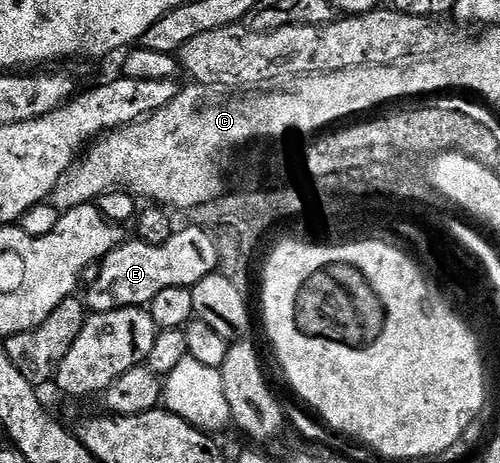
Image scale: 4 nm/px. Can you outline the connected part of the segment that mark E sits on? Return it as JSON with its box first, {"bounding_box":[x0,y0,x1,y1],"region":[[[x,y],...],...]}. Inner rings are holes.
{"bounding_box":[87,228,220,313],"region":[[[187,228],[181,233],[180,230],[173,232],[172,237],[160,246],[132,239],[132,242],[121,243],[112,250],[99,262],[101,270],[98,279],[87,286],[87,308],[92,313],[109,313],[115,309],[148,307],[155,296],[166,288],[193,287],[202,278],[215,274],[220,264],[216,240],[205,229]]]}

